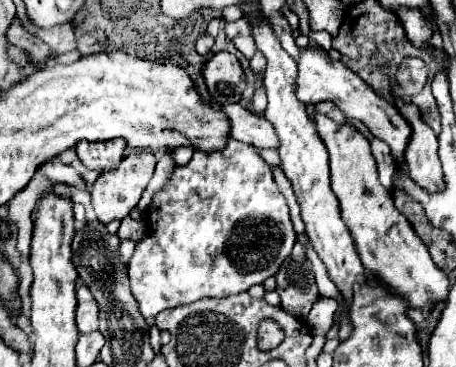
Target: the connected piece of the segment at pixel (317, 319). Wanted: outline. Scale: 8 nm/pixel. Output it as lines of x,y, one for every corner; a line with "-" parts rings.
320,297
312,305
310,315
306,319
308,327
312,329
312,335
326,335
328,333
336,309
338,309
338,301
336,299
330,299
330,297

